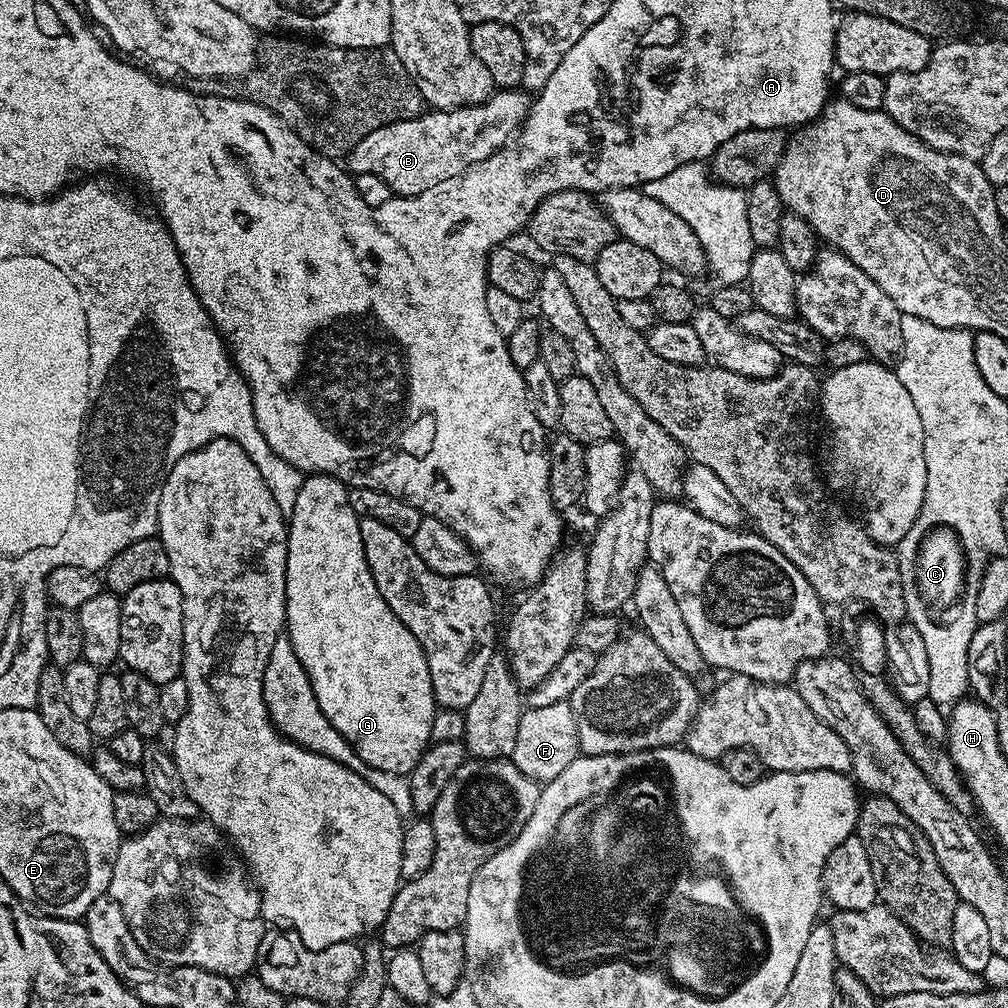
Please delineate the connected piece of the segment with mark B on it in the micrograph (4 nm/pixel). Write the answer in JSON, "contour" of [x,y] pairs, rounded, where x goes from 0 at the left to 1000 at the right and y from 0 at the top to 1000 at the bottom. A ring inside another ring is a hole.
{"contour":[[[492,89],[483,99],[476,103],[468,103],[464,107],[445,107],[443,109],[425,109],[410,119],[393,120],[379,125],[364,133],[343,154],[343,167],[349,173],[375,173],[383,185],[389,187],[395,194],[414,194],[428,187],[443,184],[451,175],[460,170],[479,164],[492,150],[499,148],[516,130],[520,119],[524,116],[526,95],[520,89]]]}

